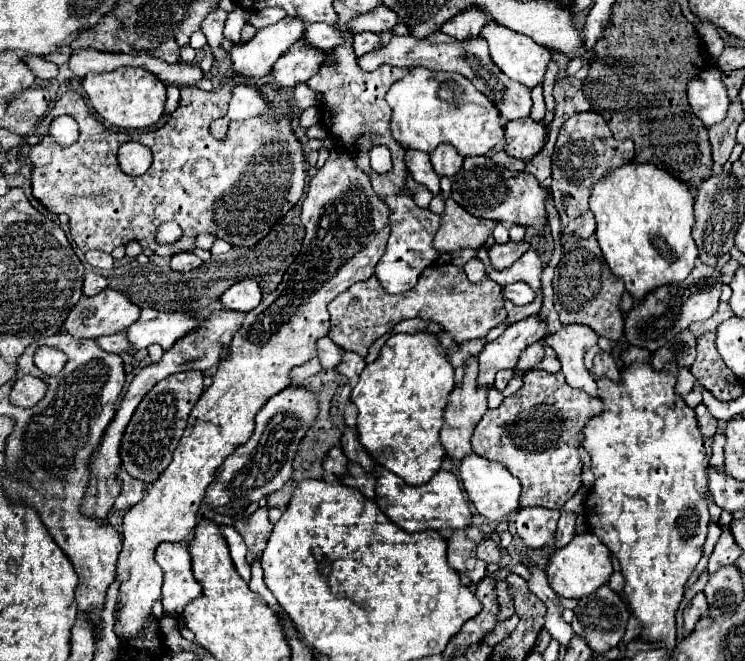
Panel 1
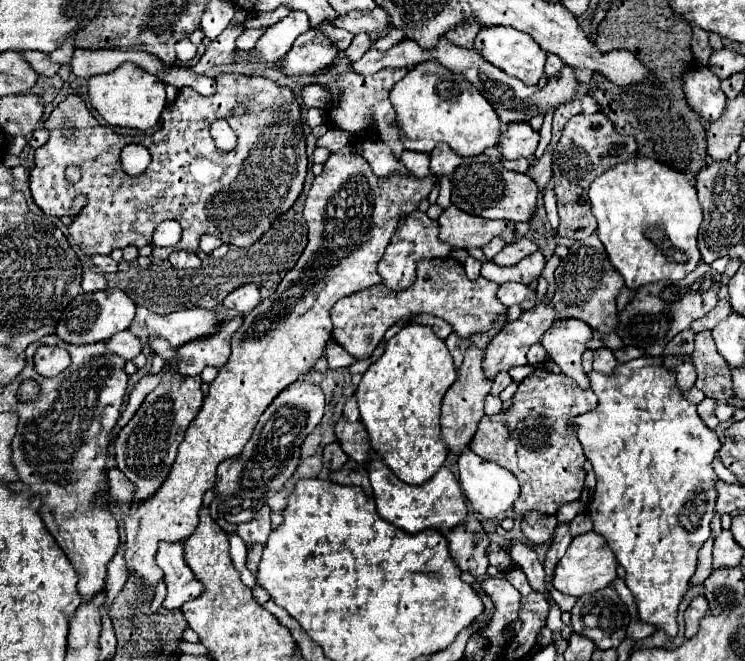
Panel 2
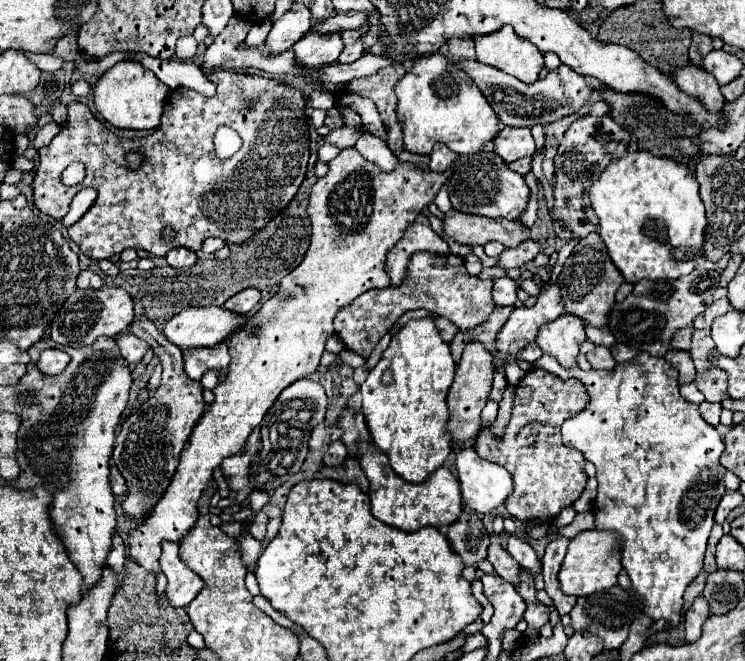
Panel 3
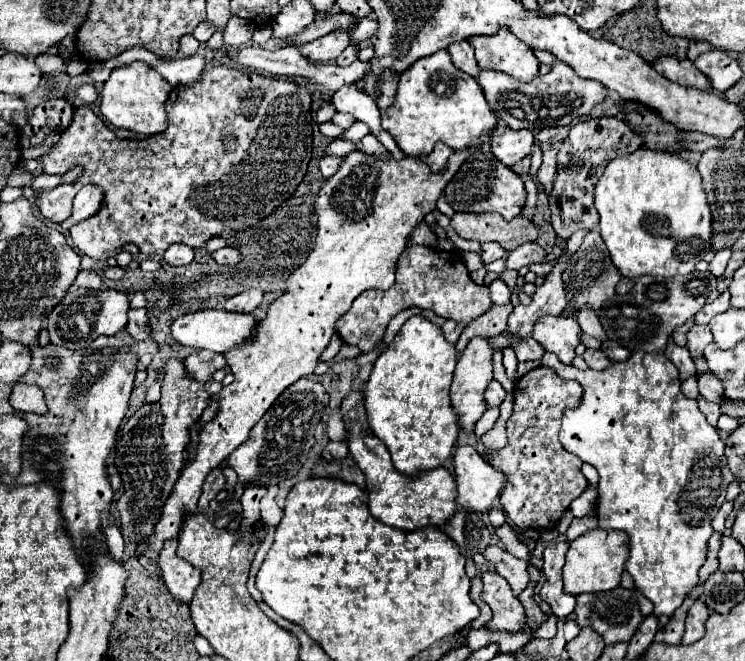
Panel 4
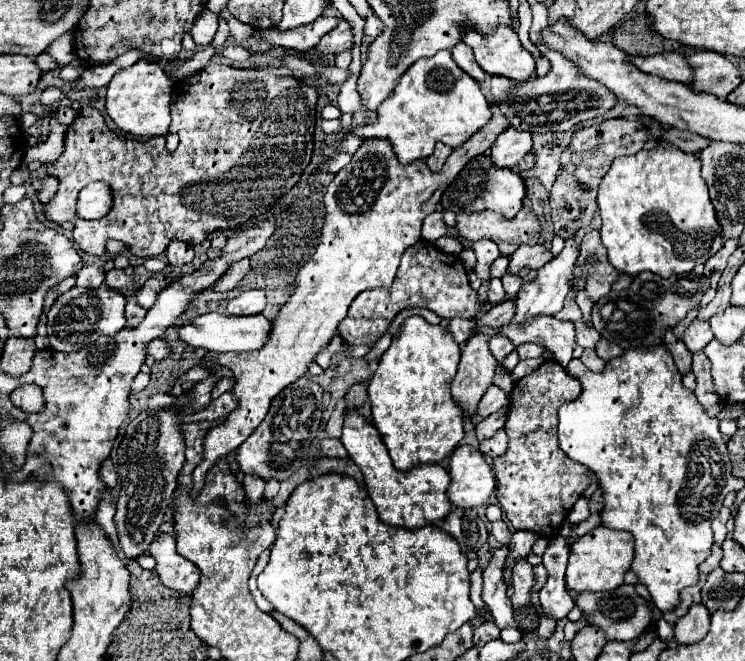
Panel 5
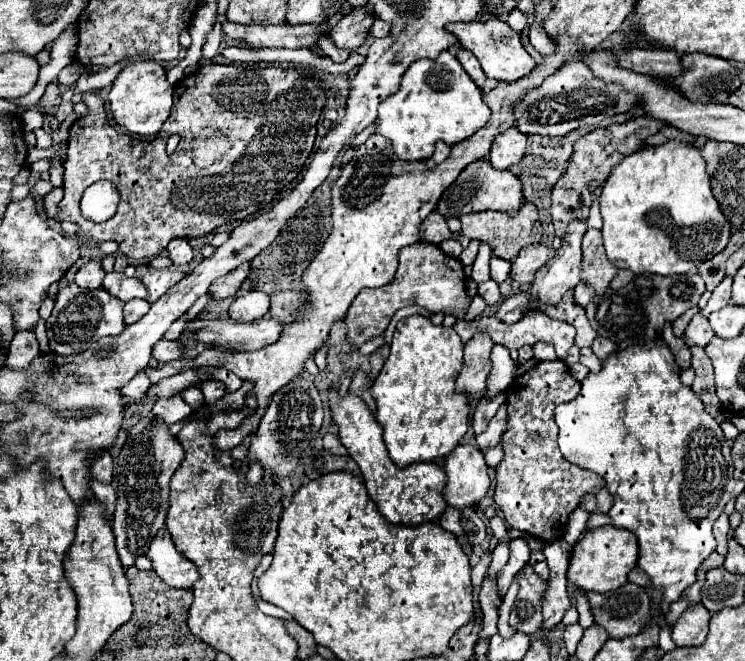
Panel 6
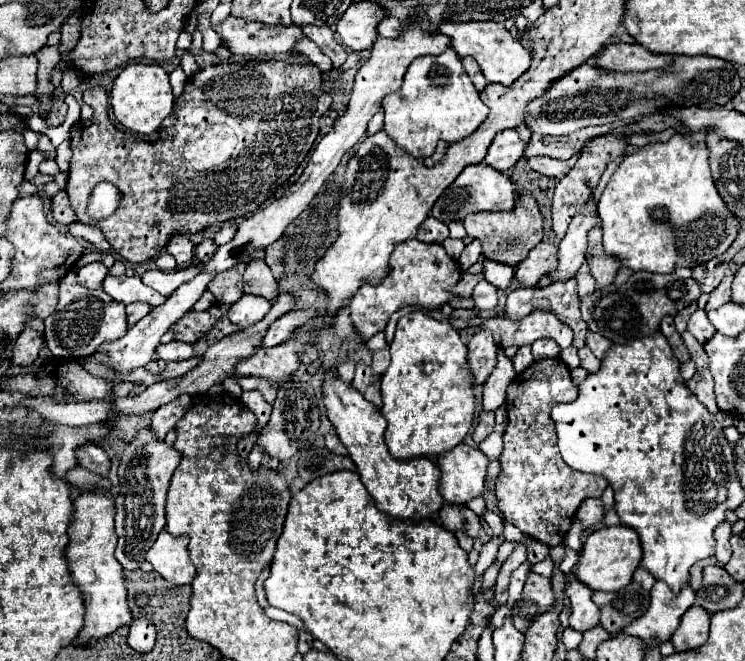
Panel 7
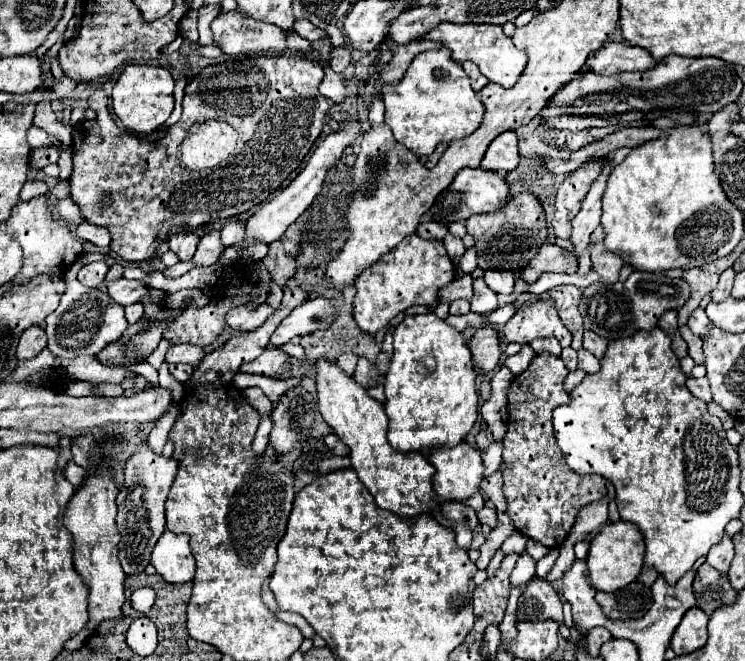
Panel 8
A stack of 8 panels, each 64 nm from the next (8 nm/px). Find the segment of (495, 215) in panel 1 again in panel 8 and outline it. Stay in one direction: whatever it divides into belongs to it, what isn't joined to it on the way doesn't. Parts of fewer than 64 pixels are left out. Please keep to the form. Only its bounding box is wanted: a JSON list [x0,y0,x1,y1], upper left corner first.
[430,168,510,222]

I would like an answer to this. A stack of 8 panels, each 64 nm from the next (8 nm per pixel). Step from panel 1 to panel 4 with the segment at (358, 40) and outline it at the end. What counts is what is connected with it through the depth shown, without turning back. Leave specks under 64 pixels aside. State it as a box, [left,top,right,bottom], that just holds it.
[336,44,358,66]

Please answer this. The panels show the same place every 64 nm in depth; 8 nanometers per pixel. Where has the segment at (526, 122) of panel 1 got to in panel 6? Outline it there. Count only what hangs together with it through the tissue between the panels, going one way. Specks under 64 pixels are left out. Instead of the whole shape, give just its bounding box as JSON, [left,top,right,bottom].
[490,128,528,170]

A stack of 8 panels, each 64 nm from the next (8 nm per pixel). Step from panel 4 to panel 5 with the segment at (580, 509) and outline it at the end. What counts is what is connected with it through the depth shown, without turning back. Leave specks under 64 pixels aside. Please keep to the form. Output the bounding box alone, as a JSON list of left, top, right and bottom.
[568,496,590,526]

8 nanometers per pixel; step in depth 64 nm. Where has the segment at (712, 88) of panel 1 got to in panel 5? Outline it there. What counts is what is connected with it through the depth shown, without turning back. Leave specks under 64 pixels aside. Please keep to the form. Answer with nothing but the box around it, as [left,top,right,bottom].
[632,52,694,84]

